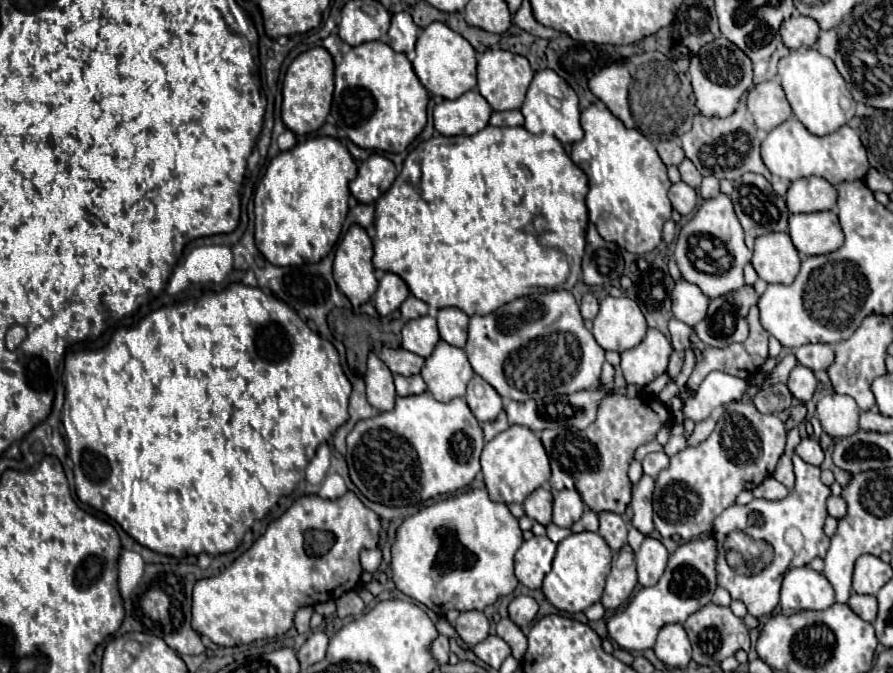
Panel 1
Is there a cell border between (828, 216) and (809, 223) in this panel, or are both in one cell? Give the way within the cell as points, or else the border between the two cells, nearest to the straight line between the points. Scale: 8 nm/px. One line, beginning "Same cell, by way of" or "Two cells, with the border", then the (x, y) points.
Same cell, by way of (819, 224)

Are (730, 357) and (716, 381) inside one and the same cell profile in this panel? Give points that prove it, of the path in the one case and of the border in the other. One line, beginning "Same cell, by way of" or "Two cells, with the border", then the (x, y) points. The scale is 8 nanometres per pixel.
Two cells, with the border (693, 393), (700, 388), (702, 381), (715, 370), (729, 373), (740, 379), (749, 380)

